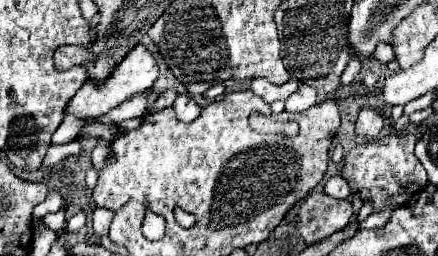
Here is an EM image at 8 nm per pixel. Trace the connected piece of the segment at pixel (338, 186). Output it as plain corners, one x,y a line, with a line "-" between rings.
332,176
326,186
324,186
324,192
328,196
334,196
334,198
348,198
350,196
350,186
346,184
346,180
342,176

